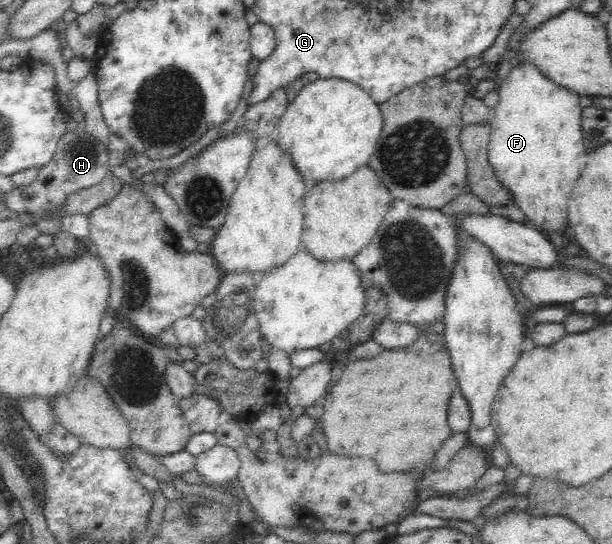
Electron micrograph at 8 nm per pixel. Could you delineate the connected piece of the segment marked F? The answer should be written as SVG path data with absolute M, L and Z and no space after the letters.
M532 63L514 67L496 90L499 101L492 110L486 154L496 181L510 191L512 205L524 214L526 225L545 236L562 232L568 226L568 198L586 154L579 95L558 87Z

